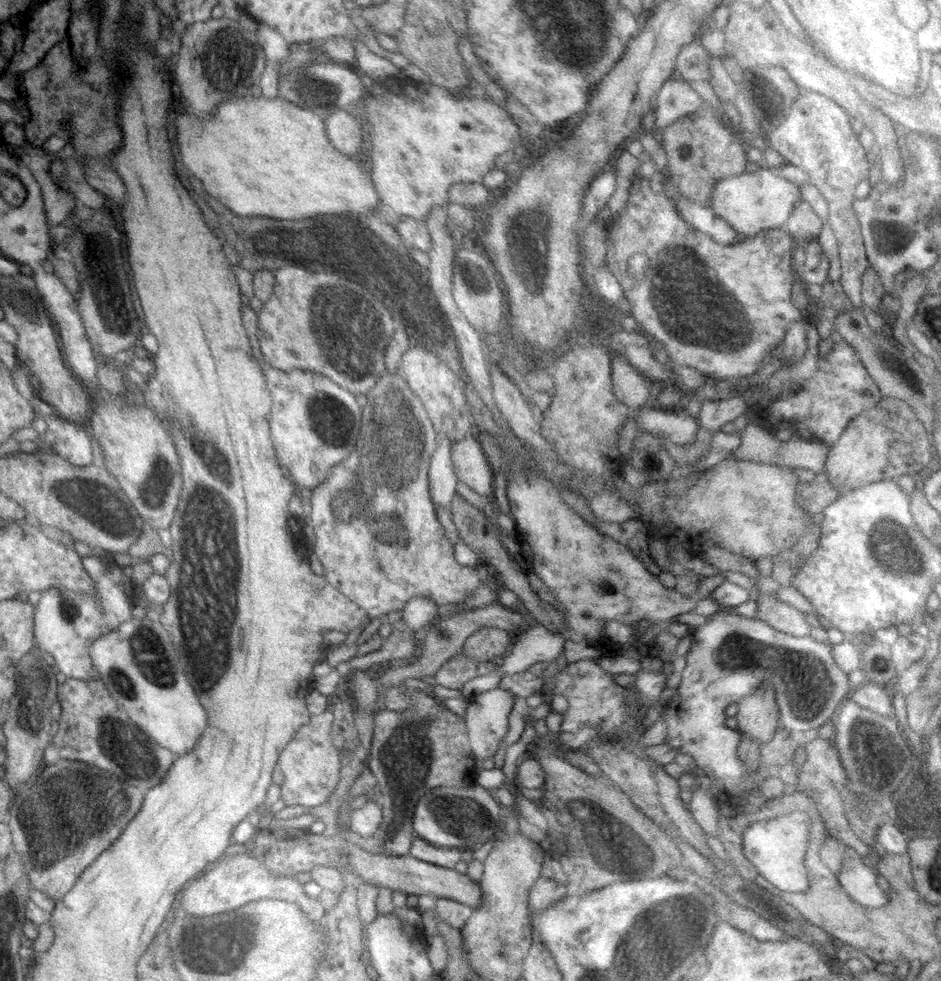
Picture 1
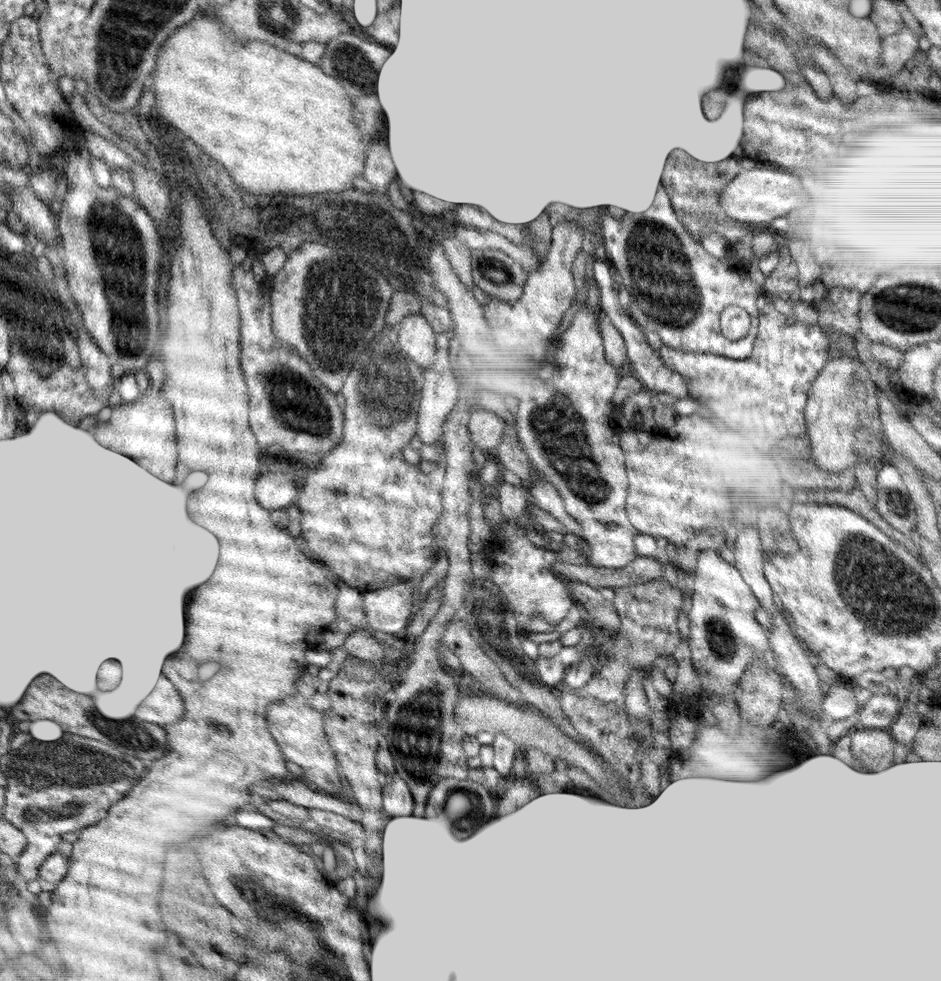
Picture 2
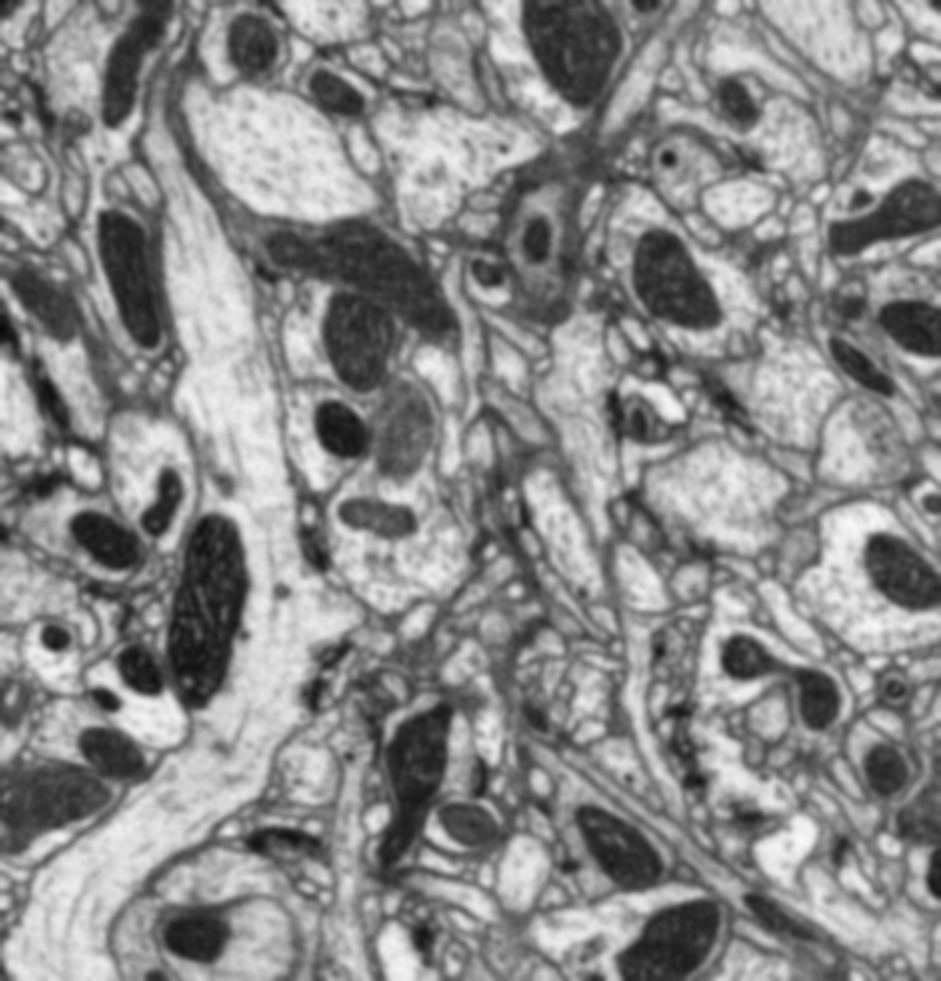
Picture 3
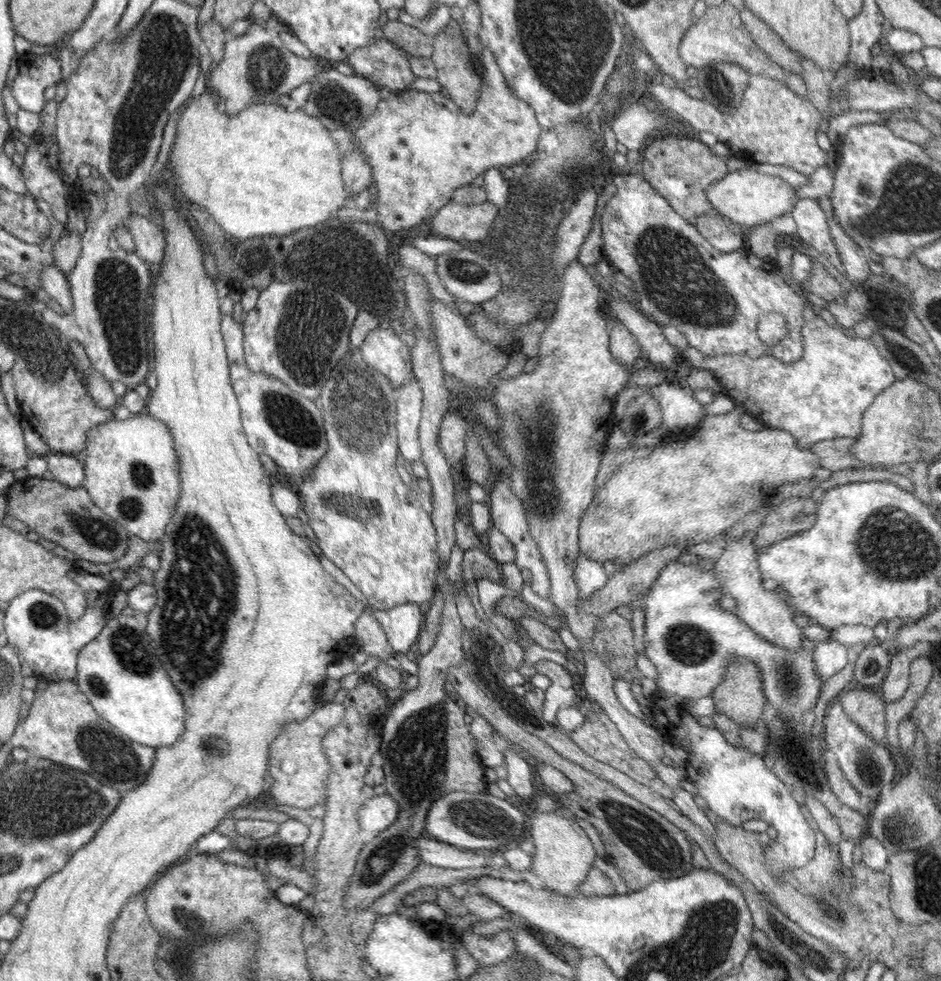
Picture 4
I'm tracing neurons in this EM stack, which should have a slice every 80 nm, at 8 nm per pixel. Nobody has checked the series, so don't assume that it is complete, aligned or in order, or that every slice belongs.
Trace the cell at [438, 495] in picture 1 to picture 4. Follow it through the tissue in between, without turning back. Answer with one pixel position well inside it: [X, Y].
[410, 398]

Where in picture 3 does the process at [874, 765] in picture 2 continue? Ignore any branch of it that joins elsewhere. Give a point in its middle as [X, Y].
[882, 717]

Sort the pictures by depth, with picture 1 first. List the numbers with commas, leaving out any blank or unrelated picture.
1, 3, 4, 2

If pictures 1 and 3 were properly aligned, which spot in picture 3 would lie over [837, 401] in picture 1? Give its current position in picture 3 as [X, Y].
[807, 401]

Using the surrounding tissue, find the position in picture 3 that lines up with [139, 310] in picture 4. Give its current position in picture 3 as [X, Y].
[154, 273]

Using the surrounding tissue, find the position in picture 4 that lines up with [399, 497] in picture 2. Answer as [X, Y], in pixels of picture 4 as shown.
[395, 514]

